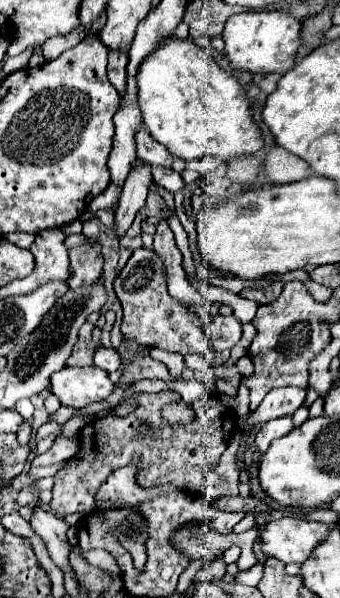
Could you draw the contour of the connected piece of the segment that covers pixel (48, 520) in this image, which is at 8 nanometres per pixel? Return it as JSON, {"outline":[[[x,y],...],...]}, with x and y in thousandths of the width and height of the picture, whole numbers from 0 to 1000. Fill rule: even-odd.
{"outline":[[[103,844],[97,861],[91,861],[91,881],[132,905],[156,941],[174,948],[203,945],[203,938],[197,938],[197,931],[203,931],[197,885],[203,885],[203,878],[179,865],[156,861],[150,855],[132,855],[126,848]]]}

